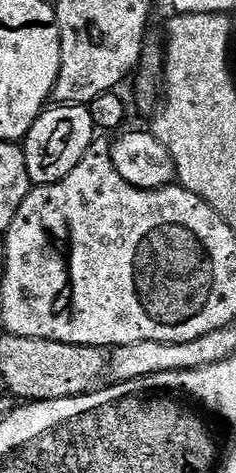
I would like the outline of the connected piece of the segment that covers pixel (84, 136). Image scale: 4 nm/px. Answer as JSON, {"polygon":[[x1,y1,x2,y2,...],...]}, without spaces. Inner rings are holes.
{"polygon":[[60,104,48,107,33,122,29,134,23,141,21,147,25,154,25,170,29,170,29,178,32,185,55,184,89,150,89,146,97,138,97,129,93,122,93,114,90,107,85,104]]}

